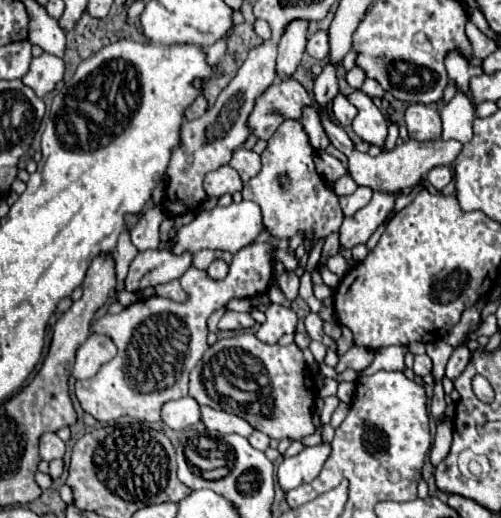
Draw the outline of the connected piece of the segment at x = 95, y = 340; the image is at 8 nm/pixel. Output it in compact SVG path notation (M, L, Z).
M92 333L86 343L80 345L76 351L76 363L72 369L74 379L90 379L96 375L96 371L108 363L116 355L116 345L110 337Z

